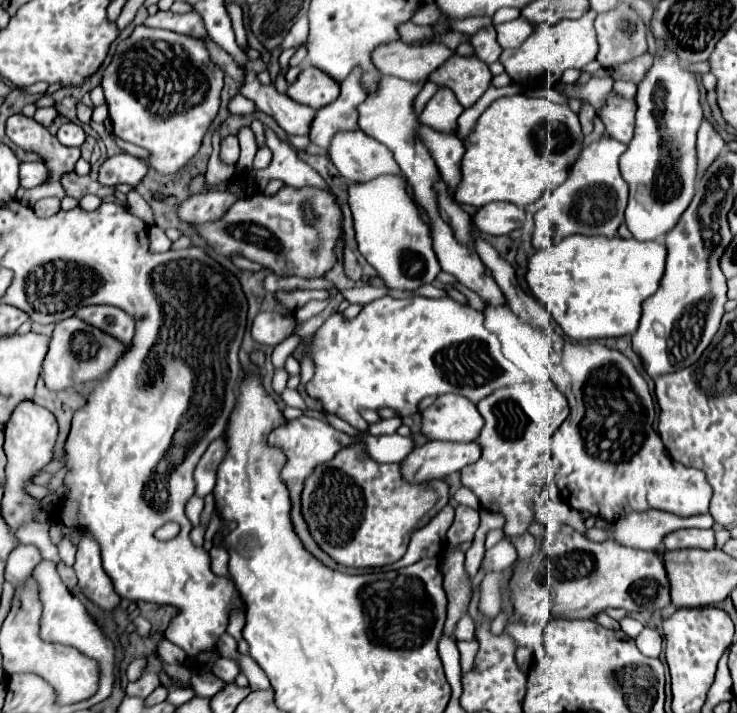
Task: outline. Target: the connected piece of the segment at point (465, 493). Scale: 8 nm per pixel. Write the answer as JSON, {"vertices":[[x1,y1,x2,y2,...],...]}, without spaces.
{"vertices":[[466,487,458,489,458,491,454,493,454,499,456,499,460,505,472,507,472,509,480,509,480,503,478,503,476,495,472,495,472,491,470,491,470,489,466,489]]}

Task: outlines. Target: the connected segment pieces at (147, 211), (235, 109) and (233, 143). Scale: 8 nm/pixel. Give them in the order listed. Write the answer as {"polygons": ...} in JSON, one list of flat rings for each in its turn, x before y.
{"polygons":[[[132,189,128,195,128,211,132,213,132,215,136,215,136,217,140,217,142,221,146,221,148,225,154,225,154,217,152,217,152,209,150,209,150,205,148,203,136,203,136,197,140,197,140,193,136,193,136,189]],[[236,95,228,103,228,111,230,111,230,115,252,115,256,111,256,107,244,95]],[[228,135,222,139,222,151,220,151,220,157,224,163,228,165,236,165,238,163,238,155,240,155,240,145,238,145,238,139,234,135]]]}

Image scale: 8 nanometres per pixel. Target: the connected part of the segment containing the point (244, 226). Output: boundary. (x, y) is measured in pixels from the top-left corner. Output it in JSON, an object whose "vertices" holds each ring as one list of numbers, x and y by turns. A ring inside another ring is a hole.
{"vertices":[[282,187,276,195,254,195,238,199,220,219,210,223,196,225,198,235,224,257,242,255,250,261,264,265,276,275,298,275,304,279,322,277,328,269,334,267,334,247,340,237,342,211,334,195,318,191,312,187,294,189],[310,201,312,209,318,213,318,221,308,225,300,213,300,203]]}

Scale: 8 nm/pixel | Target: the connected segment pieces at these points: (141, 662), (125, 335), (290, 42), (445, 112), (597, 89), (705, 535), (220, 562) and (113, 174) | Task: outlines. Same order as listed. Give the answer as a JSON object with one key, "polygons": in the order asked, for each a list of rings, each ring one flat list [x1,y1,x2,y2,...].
{"polygons":[[[144,657,134,659,134,661,128,665,128,671,126,671,128,681,136,681,136,679,140,679,140,675,144,673,144,669,146,669,146,659,144,659]],[[90,305,90,307,80,307,76,311,76,317,82,321,116,335,122,343,130,343,134,337,134,319,126,311,120,311,118,307,110,305]],[[300,17,300,19,292,25,292,29,288,31,288,35,284,37,282,49,298,47,298,45,302,45,302,43,306,41,306,37,308,37,308,19,306,19,306,17]],[[440,87,434,97,426,103,424,111,418,115,418,121,442,131,442,133,454,133,456,131,456,119,464,111,450,89]],[[604,77,604,79,590,79,588,83,582,86,574,86,559,82,556,86,559,92,564,92,570,97,583,98,594,107,596,113,600,113,600,109,606,103,608,93,612,91,612,77]],[[680,529,672,531,672,535,664,537,666,549,712,549,714,547,714,531,712,529]],[[212,547,210,559,212,559,212,571,216,575,228,577,228,551,224,547]],[[120,153,114,157,108,157,102,165,100,165,100,177,98,181,102,185,118,185,118,183,126,183,130,187,136,187,144,175,148,173,148,165,146,159,128,155,128,153]]]}

